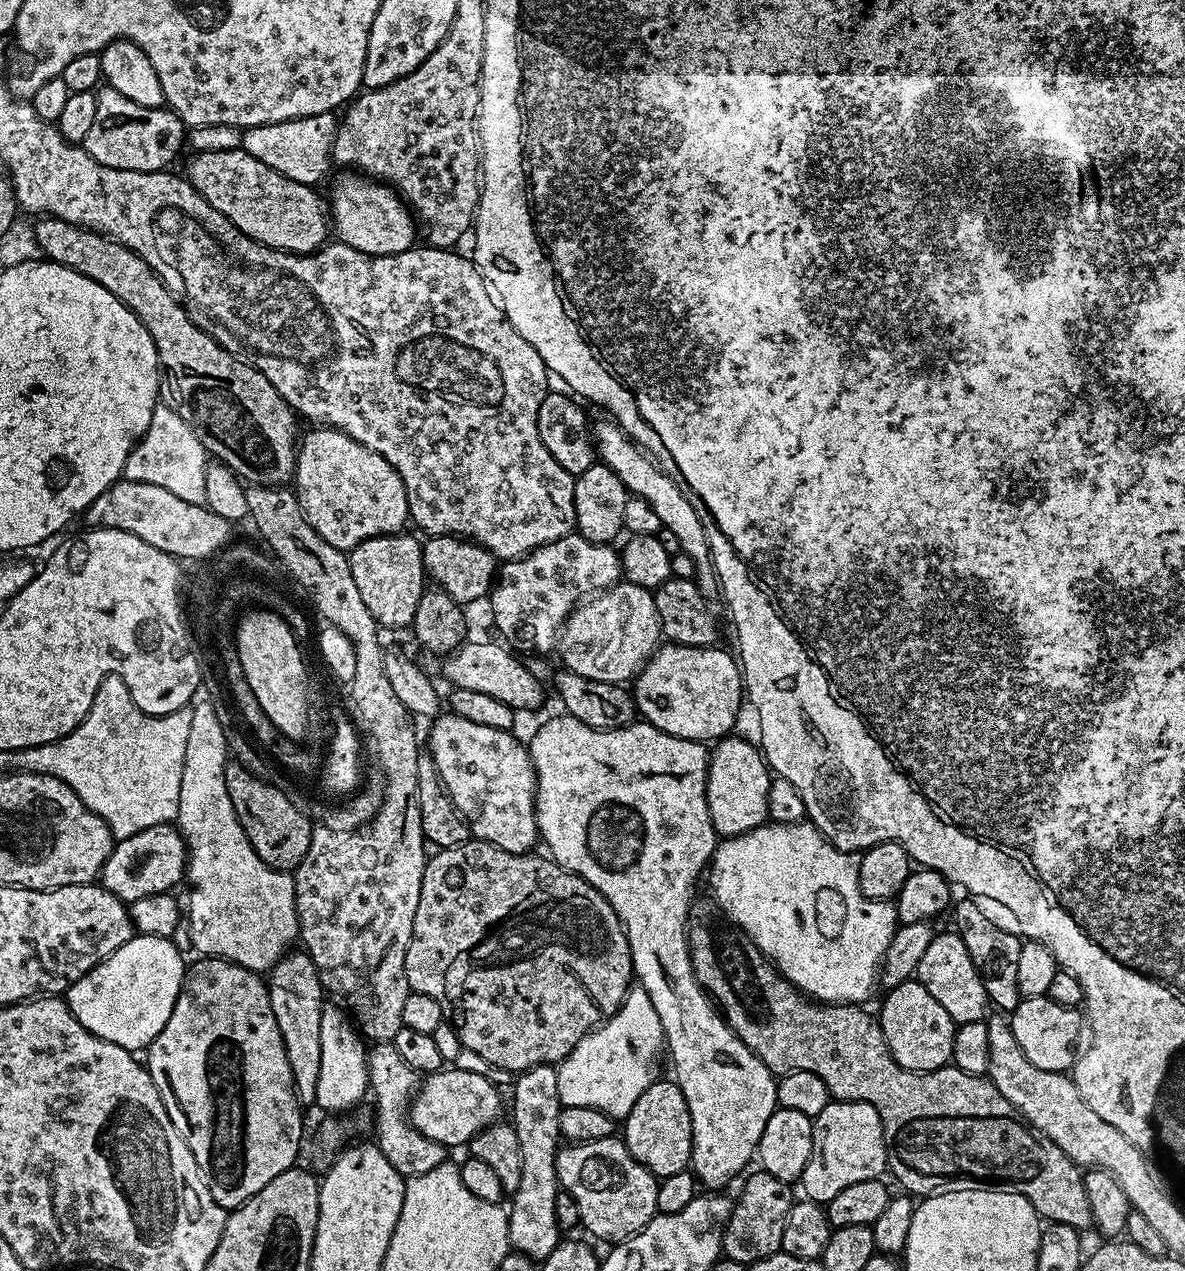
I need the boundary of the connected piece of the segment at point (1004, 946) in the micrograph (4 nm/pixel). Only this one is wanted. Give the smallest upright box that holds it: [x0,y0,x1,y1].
[954,899,1022,1014]

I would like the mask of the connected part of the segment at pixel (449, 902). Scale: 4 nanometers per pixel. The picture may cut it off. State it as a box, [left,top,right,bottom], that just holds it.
[406,838,634,1074]

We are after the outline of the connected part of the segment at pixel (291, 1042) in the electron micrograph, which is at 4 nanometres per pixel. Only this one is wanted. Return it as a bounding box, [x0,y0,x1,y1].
[266,950,326,1106]

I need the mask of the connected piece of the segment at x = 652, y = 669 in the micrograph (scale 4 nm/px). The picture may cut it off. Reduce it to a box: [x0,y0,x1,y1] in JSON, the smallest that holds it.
[634,642,746,742]

